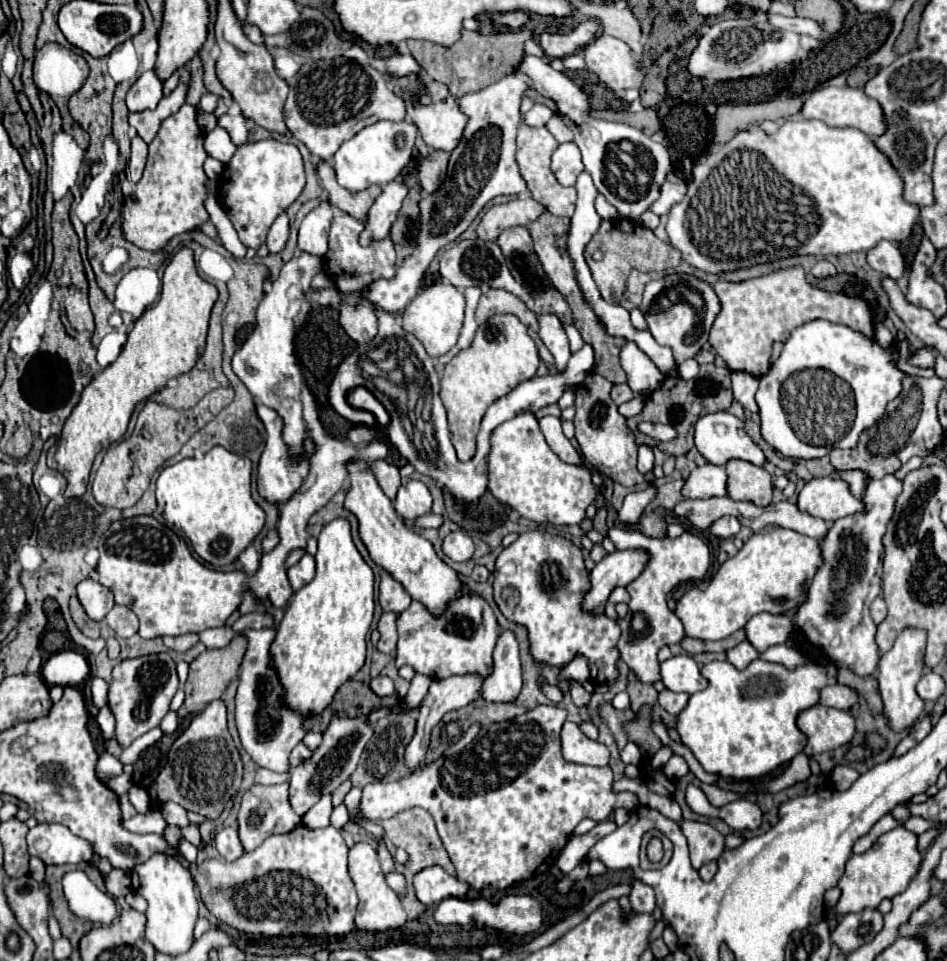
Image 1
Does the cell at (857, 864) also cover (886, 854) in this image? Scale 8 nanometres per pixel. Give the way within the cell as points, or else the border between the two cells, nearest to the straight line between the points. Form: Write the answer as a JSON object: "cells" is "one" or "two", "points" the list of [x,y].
{"cells":"one","points":[[872,860]]}

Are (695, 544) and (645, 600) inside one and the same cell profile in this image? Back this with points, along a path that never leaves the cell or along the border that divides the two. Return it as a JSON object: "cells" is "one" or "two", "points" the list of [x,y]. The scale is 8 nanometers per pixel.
{"cells":"one","points":[[665,578],[644,587]]}

